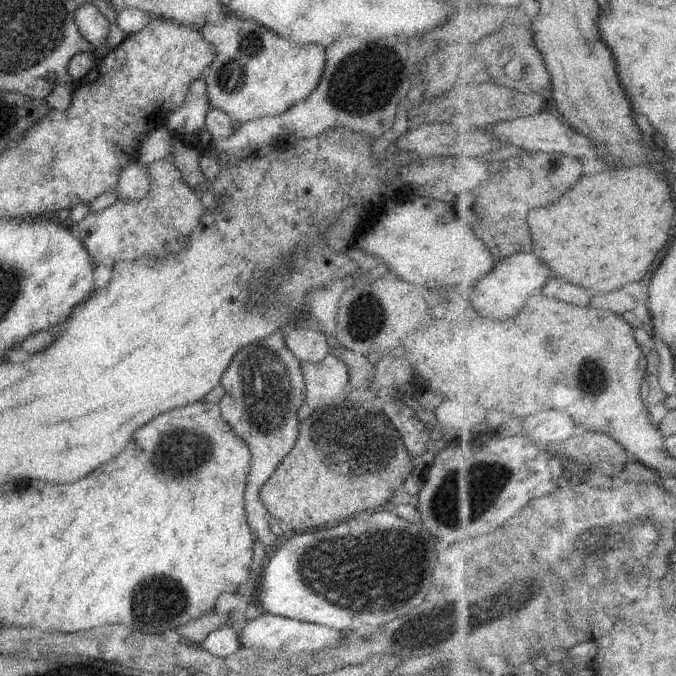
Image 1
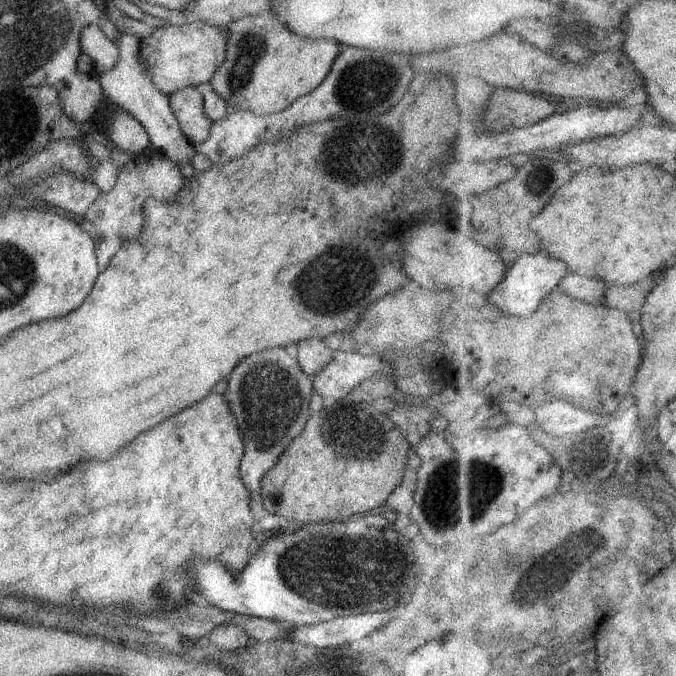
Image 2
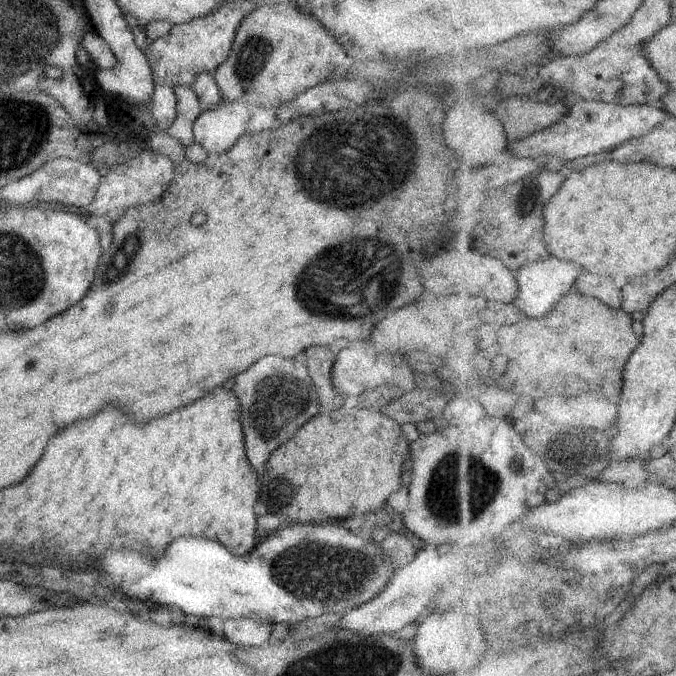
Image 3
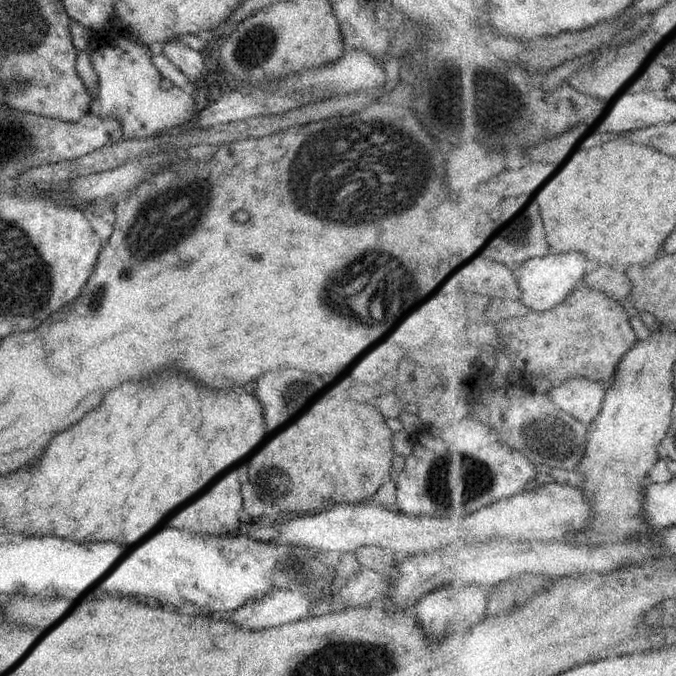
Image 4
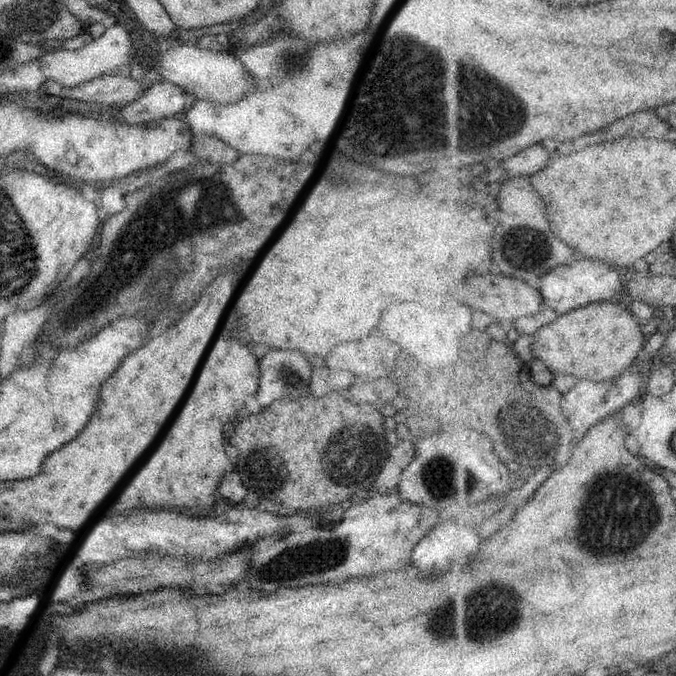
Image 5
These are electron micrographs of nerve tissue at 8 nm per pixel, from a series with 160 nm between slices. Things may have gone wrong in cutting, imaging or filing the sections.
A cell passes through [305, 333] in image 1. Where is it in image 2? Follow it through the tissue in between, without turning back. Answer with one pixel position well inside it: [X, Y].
[312, 354]

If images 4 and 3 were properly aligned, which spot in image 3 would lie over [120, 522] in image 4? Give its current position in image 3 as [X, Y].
[109, 511]

